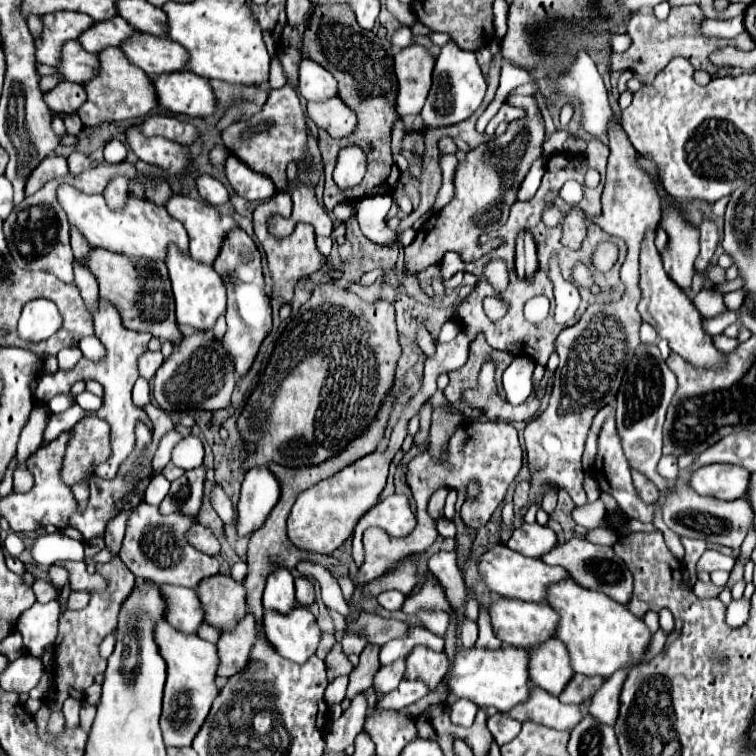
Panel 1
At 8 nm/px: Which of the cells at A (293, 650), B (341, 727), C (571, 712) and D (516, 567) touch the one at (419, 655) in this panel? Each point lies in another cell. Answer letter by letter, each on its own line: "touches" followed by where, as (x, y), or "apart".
A: apart
B: apart
C: apart
D: apart

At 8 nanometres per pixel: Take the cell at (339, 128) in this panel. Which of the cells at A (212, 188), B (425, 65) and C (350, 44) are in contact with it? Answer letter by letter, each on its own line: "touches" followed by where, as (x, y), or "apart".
A: apart
B: apart
C: touches (353, 112)

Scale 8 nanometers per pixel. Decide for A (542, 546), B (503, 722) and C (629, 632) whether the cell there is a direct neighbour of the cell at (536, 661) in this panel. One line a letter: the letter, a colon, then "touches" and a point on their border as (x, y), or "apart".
A: apart
B: apart
C: touches (567, 652)

